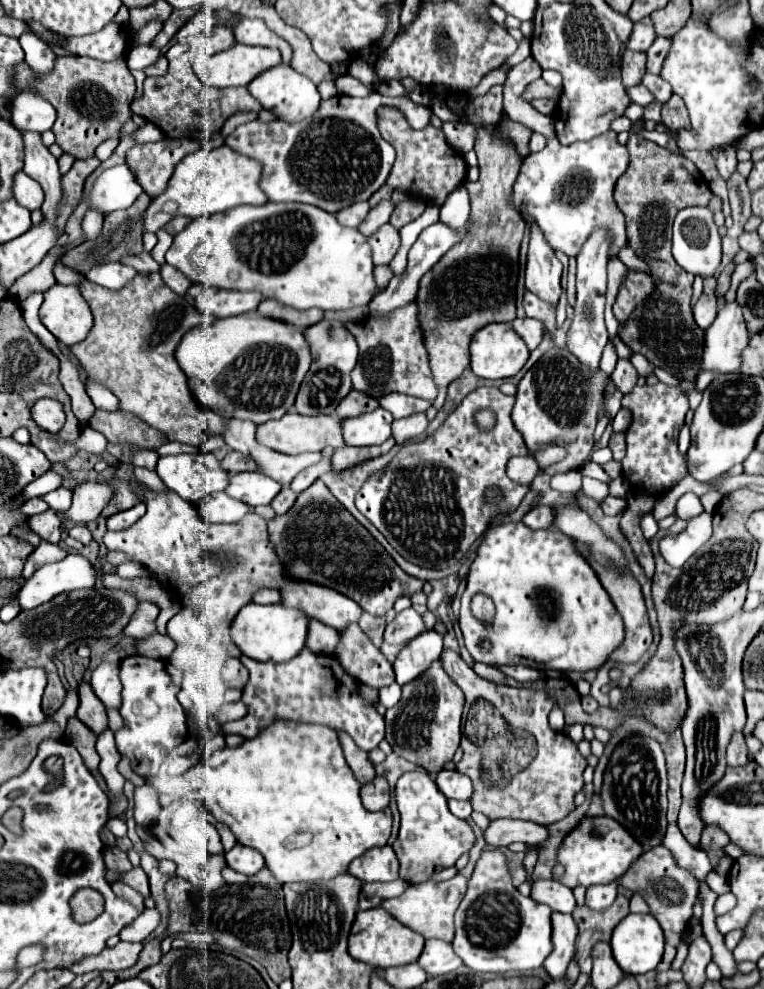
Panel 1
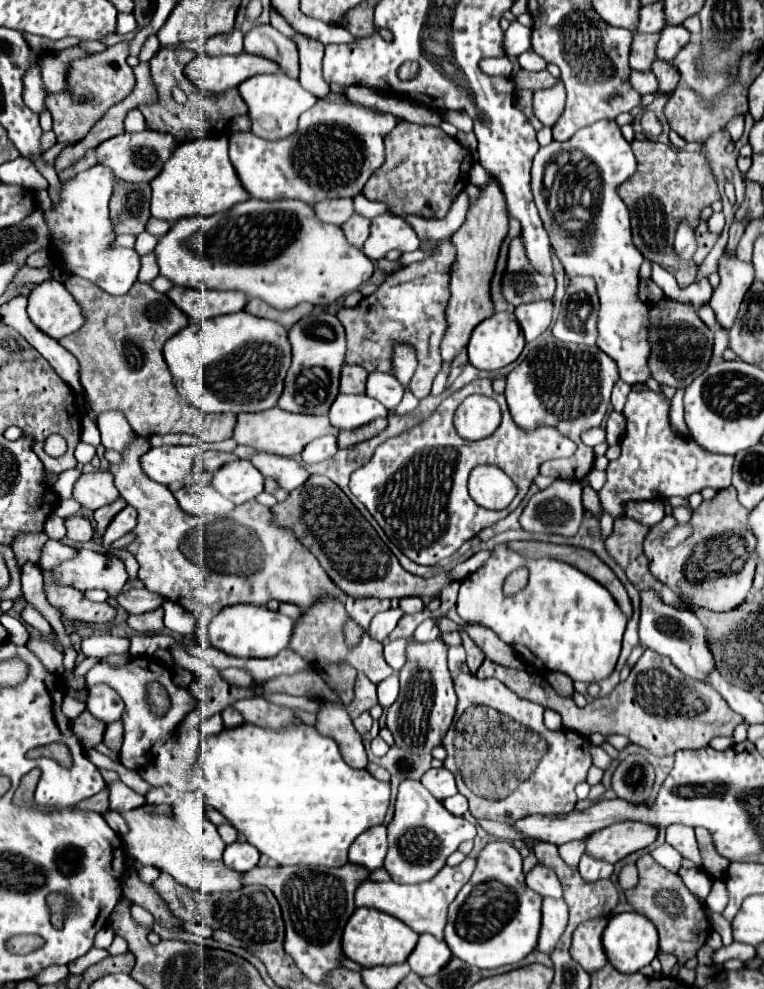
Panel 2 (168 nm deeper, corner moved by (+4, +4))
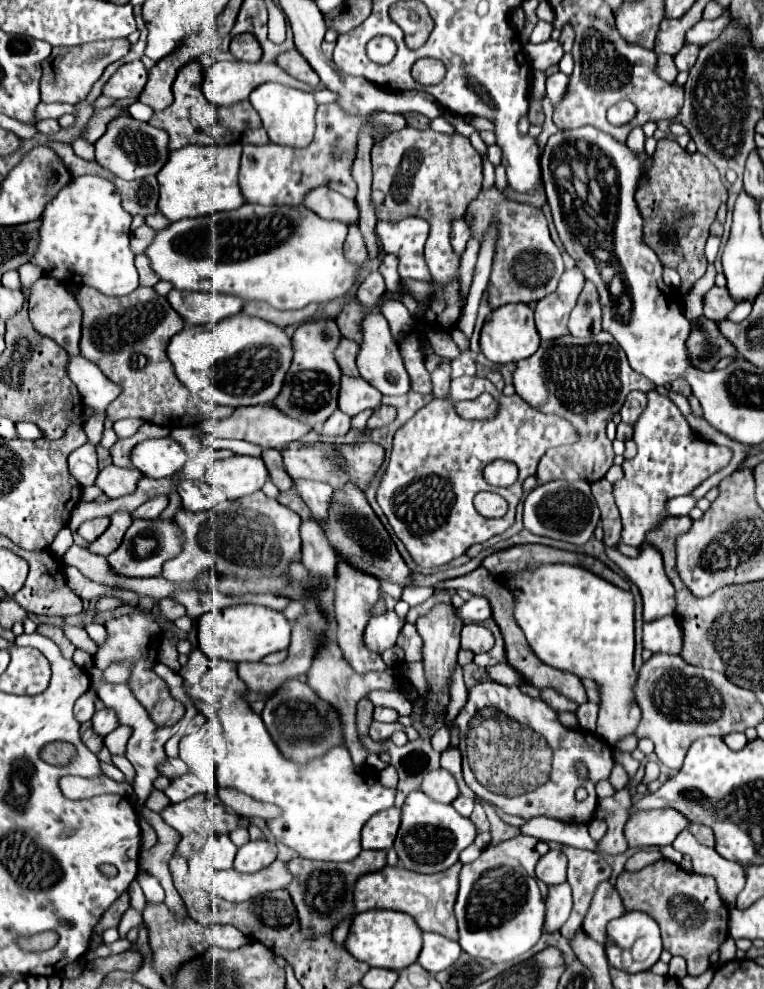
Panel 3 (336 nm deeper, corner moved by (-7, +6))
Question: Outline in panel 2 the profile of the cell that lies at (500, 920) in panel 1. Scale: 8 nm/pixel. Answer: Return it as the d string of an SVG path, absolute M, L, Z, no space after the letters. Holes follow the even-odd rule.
M507 841L489 843L477 857L477 867L449 905L445 941L455 957L479 969L493 969L525 959L537 945L541 927L541 897L525 887L523 857Z

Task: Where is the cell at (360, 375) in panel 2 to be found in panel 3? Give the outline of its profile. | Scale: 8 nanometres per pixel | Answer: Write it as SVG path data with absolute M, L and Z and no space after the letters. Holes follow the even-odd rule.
M346 339L336 349L336 361L338 361L342 373L348 375L348 377L360 377L358 367L356 367L358 351L360 351L360 347L356 343L352 343L352 341L346 341Z

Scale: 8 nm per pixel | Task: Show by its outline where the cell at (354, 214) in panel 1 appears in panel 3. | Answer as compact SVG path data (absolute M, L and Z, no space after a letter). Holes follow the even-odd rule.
M314 189L314 193L308 193L304 199L304 205L318 213L320 217L340 221L346 225L352 225L358 221L358 205L354 199L346 199L344 195L330 191L330 189Z

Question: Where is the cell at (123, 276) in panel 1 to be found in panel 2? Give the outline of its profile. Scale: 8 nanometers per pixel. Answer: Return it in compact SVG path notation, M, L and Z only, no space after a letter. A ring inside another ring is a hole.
M95 165L87 171L77 173L75 177L61 181L59 185L59 203L51 205L45 211L45 221L47 227L51 231L51 249L59 253L57 263L65 265L65 271L77 277L83 277L91 283L95 283L99 289L103 289L109 295L125 295L131 285L137 281L137 273L139 273L139 255L133 249L125 249L115 245L115 233L113 233L113 223L107 217L107 205L113 193L113 183L117 177L113 175L113 171L109 171L103 165Z

